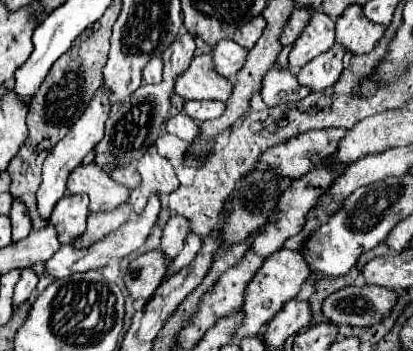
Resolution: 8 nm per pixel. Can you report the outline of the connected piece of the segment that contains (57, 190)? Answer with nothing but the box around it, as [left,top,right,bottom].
[37,89,111,221]

